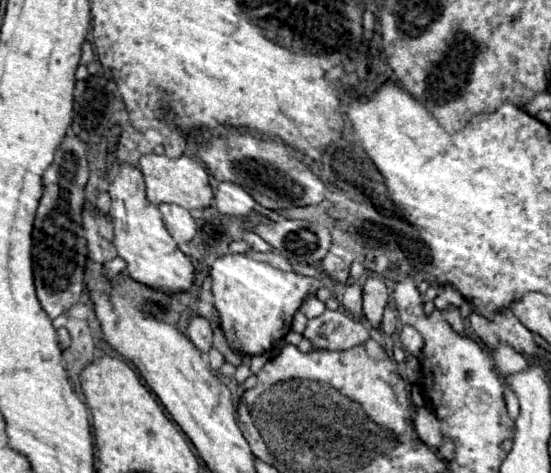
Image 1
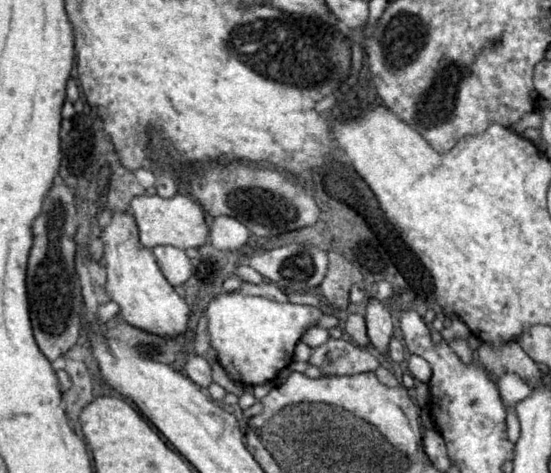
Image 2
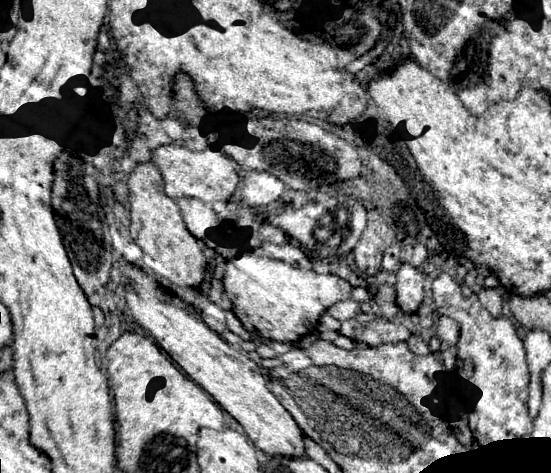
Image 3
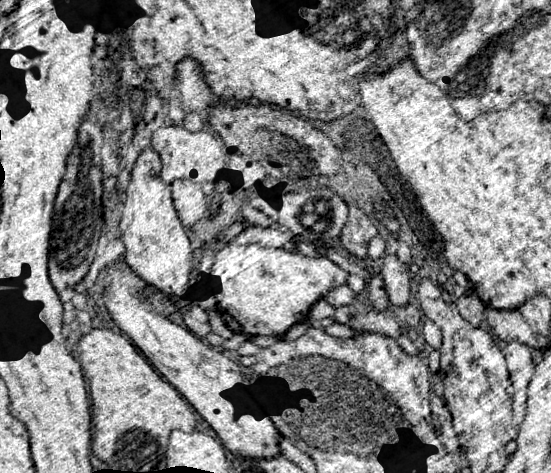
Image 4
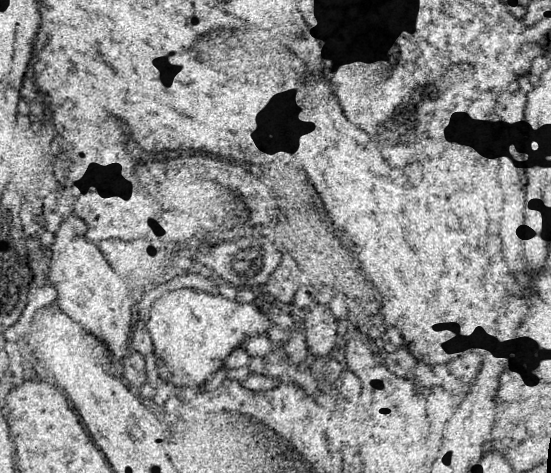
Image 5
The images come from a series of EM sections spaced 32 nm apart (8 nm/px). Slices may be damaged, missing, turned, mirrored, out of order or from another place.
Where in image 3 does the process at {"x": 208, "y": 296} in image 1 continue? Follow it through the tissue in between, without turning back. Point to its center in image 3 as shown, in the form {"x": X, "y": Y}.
{"x": 217, "y": 295}

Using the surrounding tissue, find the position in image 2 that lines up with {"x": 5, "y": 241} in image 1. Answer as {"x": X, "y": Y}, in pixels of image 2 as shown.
{"x": 0, "y": 290}

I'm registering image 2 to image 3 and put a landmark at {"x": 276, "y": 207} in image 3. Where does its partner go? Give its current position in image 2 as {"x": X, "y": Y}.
{"x": 243, "y": 251}

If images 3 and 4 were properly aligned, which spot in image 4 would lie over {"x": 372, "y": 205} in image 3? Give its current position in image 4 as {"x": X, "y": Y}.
{"x": 351, "y": 200}

